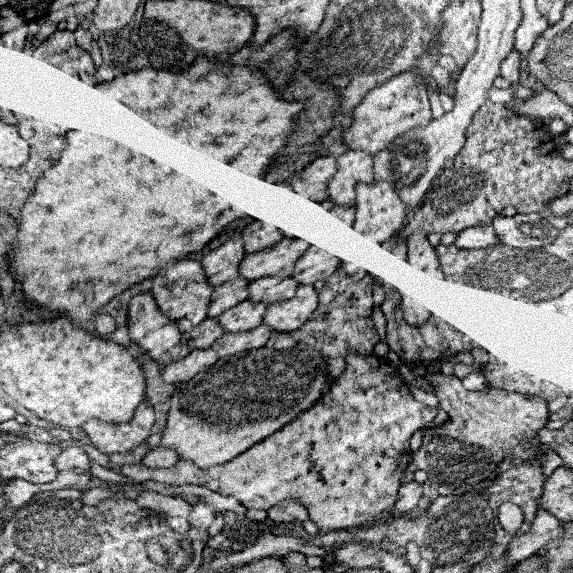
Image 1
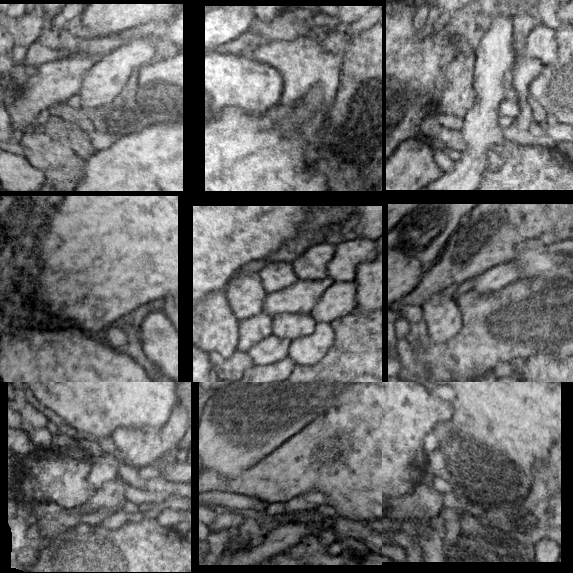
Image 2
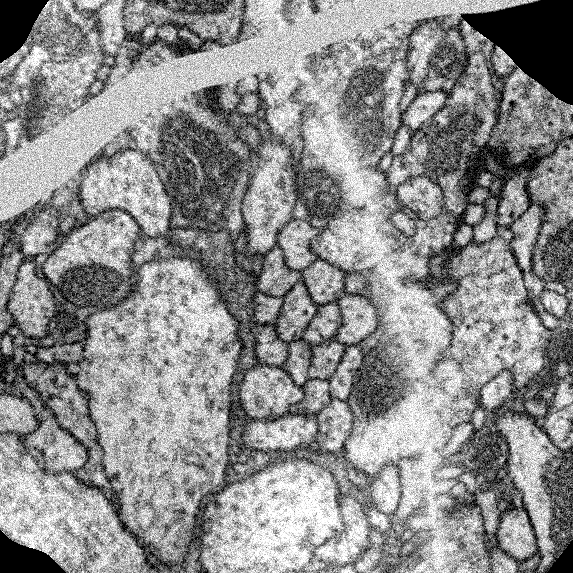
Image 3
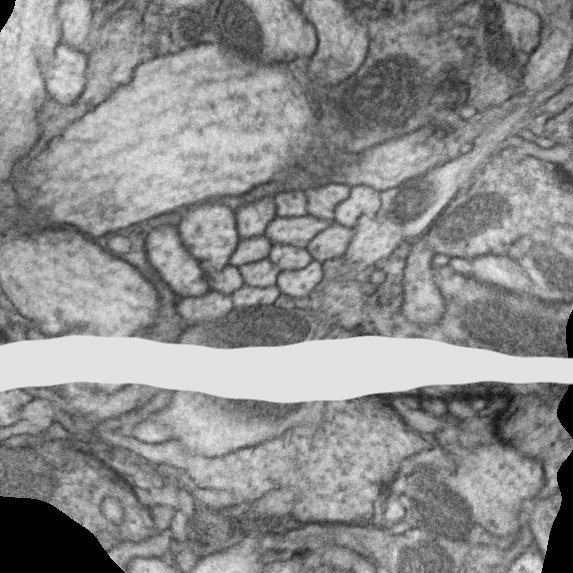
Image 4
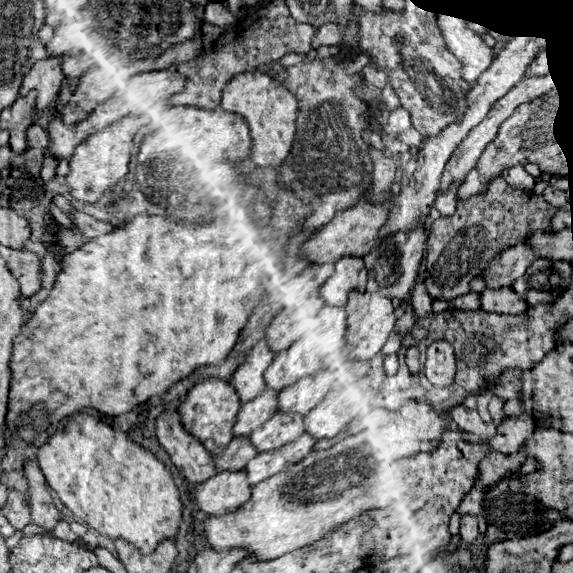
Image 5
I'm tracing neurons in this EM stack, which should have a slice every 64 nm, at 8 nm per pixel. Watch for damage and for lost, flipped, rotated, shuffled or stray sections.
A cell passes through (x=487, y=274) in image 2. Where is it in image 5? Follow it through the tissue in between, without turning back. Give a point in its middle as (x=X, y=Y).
(x=503, y=301)

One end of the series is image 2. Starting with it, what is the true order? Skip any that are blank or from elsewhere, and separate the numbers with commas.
2, 1, 4, 3, 5

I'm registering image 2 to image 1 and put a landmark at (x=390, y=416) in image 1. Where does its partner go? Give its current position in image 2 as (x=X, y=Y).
(x=401, y=410)

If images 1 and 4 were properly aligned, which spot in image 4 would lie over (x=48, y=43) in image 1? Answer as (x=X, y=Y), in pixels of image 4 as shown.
(x=111, y=20)

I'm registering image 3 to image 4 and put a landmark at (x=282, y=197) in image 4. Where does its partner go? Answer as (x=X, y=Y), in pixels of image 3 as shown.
(x=258, y=314)

